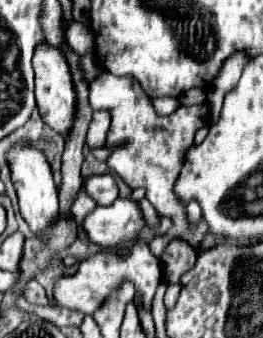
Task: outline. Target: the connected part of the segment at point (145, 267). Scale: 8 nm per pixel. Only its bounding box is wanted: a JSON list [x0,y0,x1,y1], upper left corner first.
[53,241,163,313]

